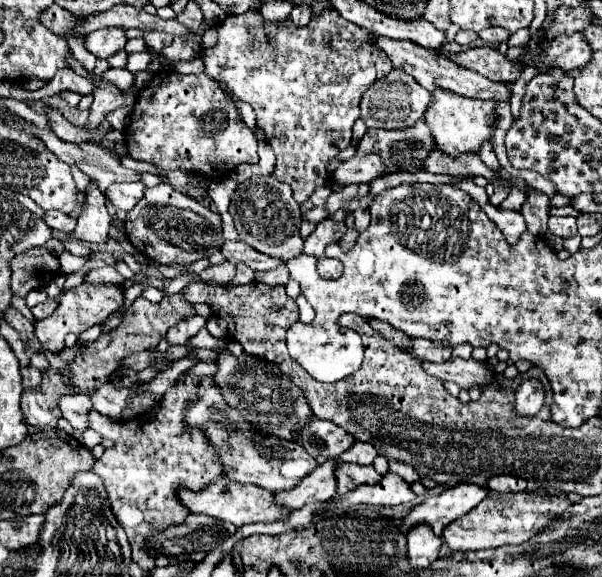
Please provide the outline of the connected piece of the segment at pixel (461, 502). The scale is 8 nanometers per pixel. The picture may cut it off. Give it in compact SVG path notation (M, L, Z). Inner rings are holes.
M456 484L454 488L444 490L440 496L430 496L422 504L412 508L412 512L402 522L402 532L408 532L412 526L416 526L420 522L426 522L432 526L436 536L442 536L442 530L450 522L468 514L488 494L490 494L490 490L486 486Z

